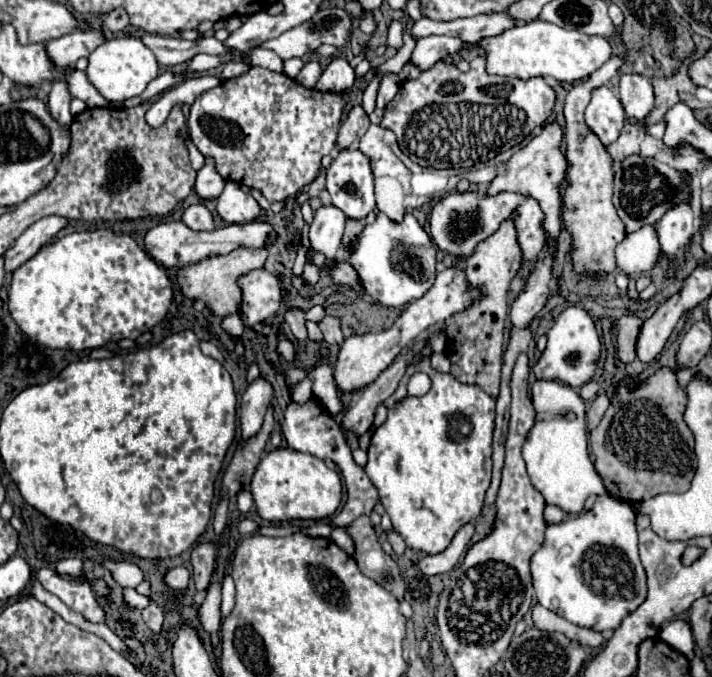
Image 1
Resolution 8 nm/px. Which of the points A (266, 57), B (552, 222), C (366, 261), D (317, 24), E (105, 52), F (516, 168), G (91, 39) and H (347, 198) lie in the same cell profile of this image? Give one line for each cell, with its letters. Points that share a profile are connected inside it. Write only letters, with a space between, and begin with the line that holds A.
A
B F
C
D
E
G
H

